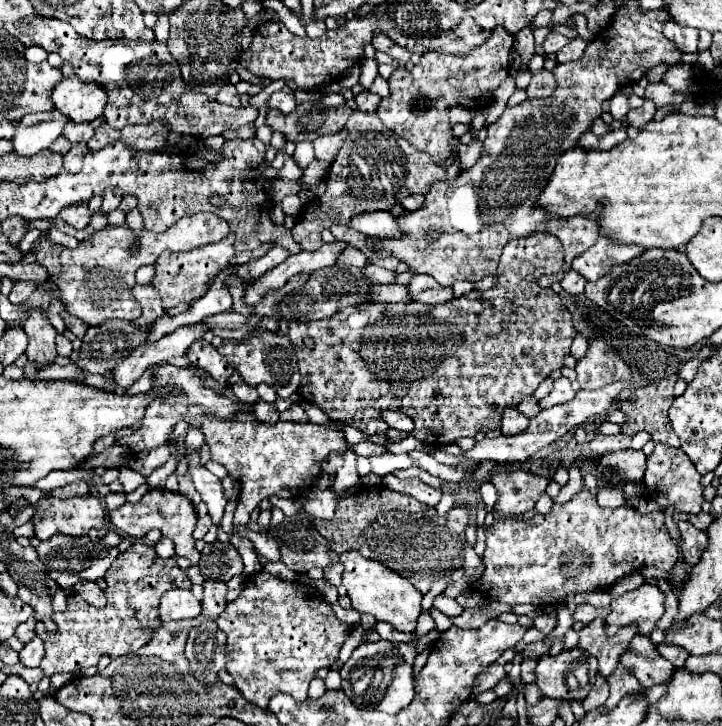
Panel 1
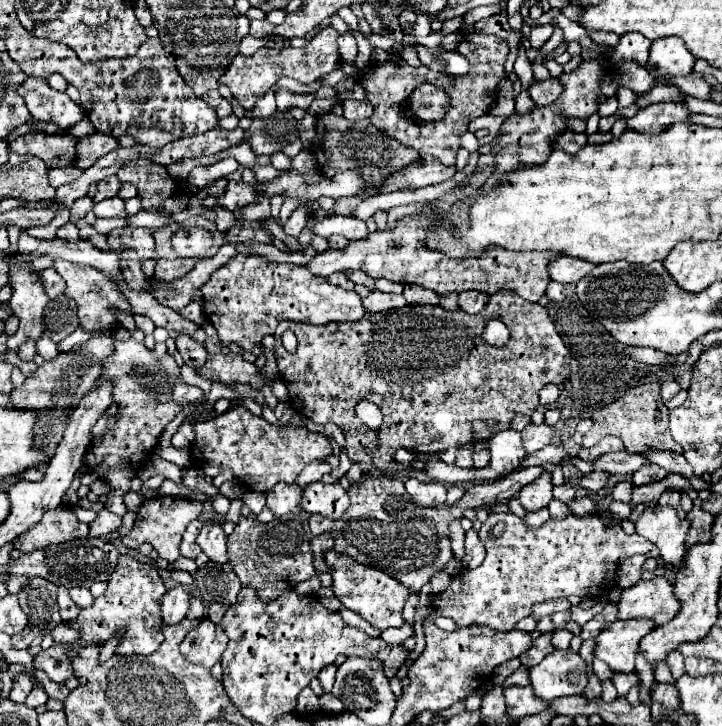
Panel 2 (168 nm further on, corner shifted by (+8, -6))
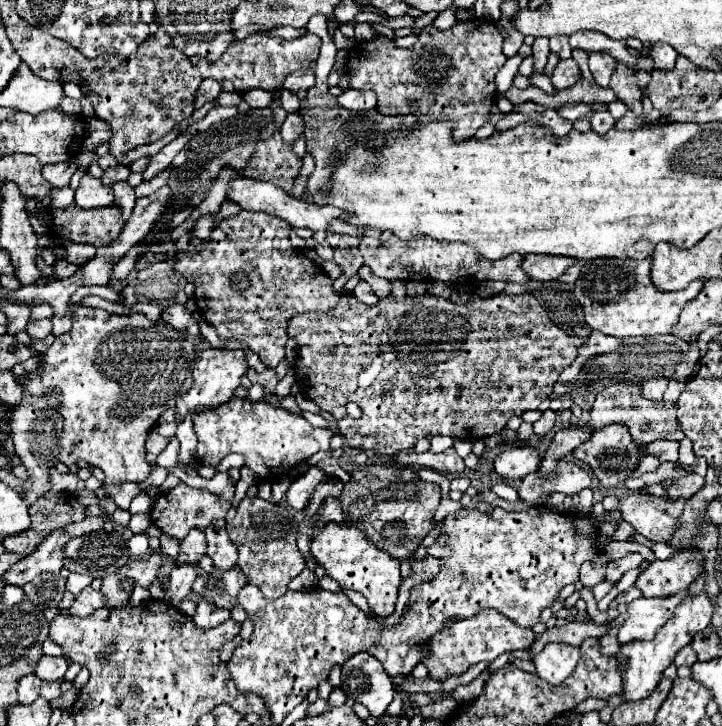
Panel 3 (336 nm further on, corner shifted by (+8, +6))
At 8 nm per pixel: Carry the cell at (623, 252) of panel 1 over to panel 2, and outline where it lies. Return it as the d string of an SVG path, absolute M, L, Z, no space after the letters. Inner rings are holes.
M558 256L548 262L548 276L560 284L578 284L596 264L588 264L584 260L576 260L572 256Z

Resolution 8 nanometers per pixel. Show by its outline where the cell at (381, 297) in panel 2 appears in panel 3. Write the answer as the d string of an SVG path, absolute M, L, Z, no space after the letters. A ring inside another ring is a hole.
M360 280L358 282L358 286L354 288L354 292L352 292L360 302L364 302L364 304L378 304L380 302L380 298L370 290L370 284L368 282L364 282L364 280Z

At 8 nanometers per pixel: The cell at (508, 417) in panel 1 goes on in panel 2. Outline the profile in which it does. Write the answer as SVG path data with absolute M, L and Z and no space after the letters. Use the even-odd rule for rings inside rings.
M512 428L498 432L494 438L490 438L488 450L492 458L486 468L478 470L478 482L492 482L508 476L530 456L522 446L520 432Z

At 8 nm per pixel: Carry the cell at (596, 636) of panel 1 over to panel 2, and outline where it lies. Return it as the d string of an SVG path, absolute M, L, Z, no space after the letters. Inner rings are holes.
M644 618L616 620L596 636L594 656L606 662L614 672L634 672L634 658L640 640L654 630L656 624Z

